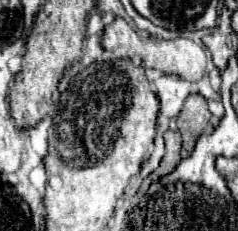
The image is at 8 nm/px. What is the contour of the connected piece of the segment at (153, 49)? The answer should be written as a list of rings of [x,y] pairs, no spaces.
[[[116,18],[112,24],[104,28],[102,46],[110,50],[116,58],[132,58],[140,60],[146,68],[156,68],[166,74],[178,74],[184,80],[200,80],[206,74],[206,52],[202,46],[198,46],[190,38],[176,38],[176,40],[164,40],[164,38],[142,38],[124,18]]]

